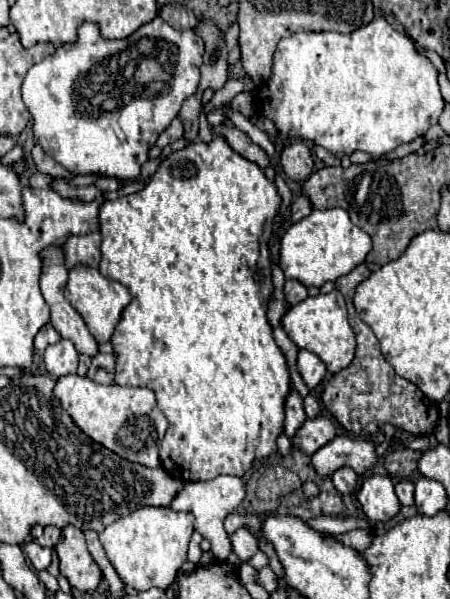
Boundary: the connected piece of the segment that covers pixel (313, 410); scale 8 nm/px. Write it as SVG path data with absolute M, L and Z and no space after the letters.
M307 394L307 396L303 398L303 410L305 410L307 418L319 416L319 402L317 402L317 398L311 396L311 394Z

